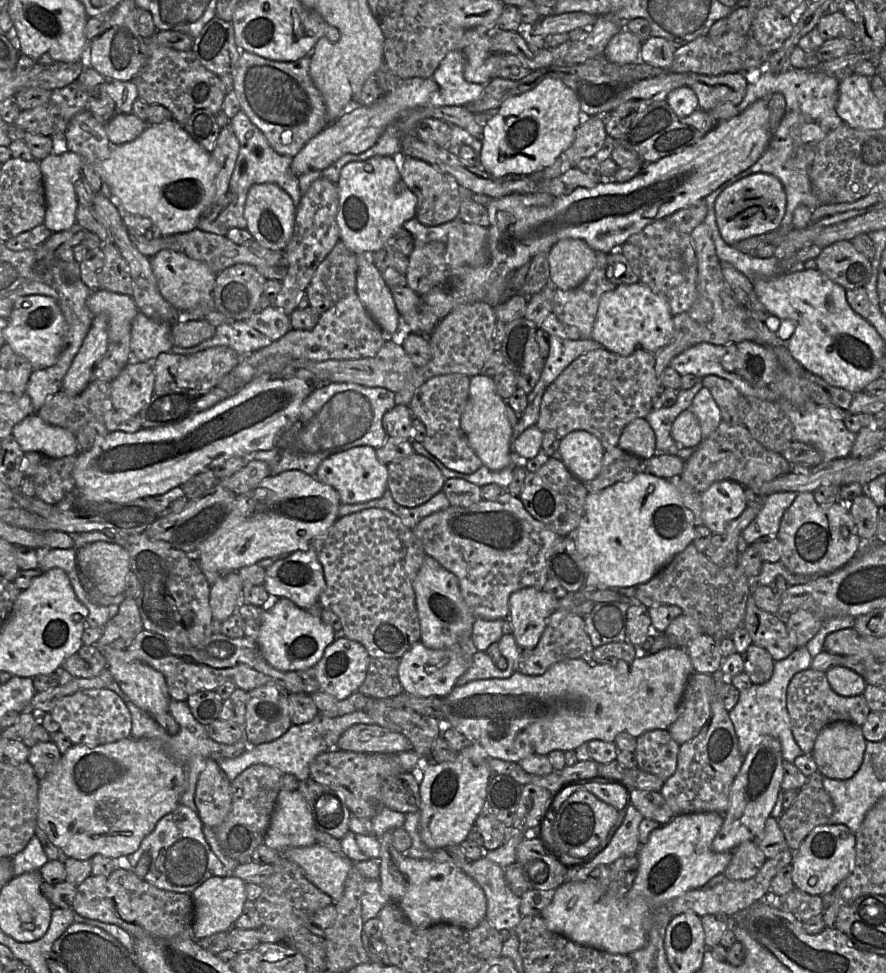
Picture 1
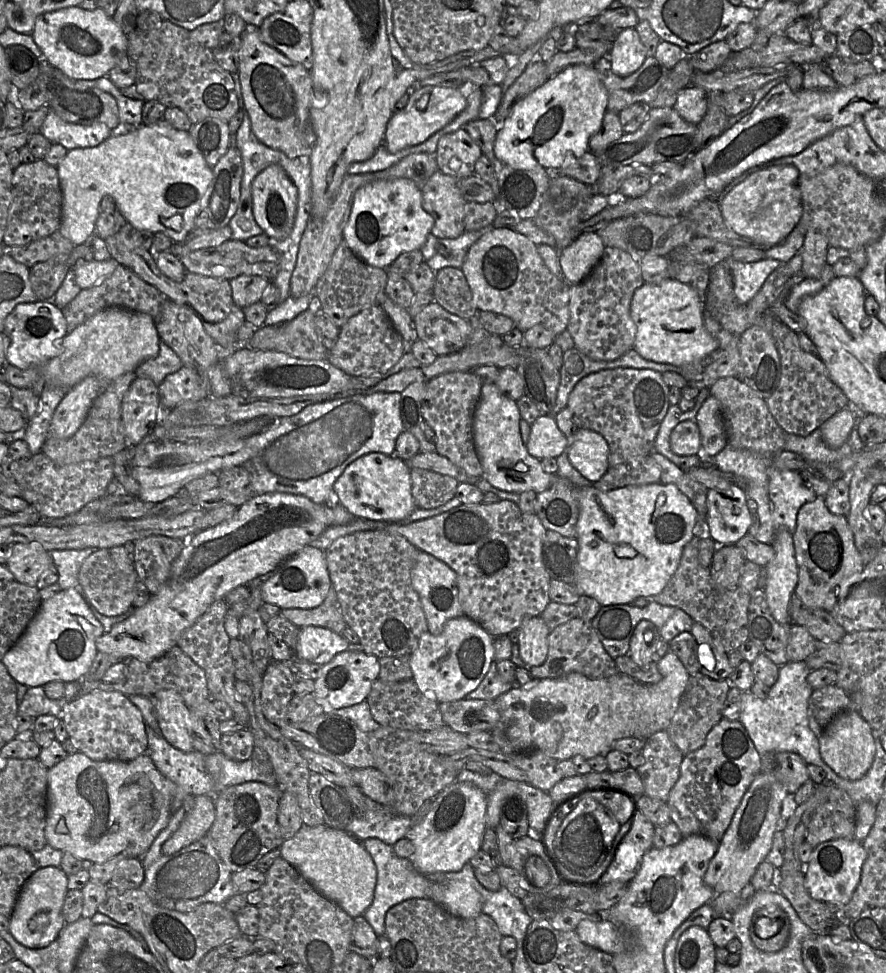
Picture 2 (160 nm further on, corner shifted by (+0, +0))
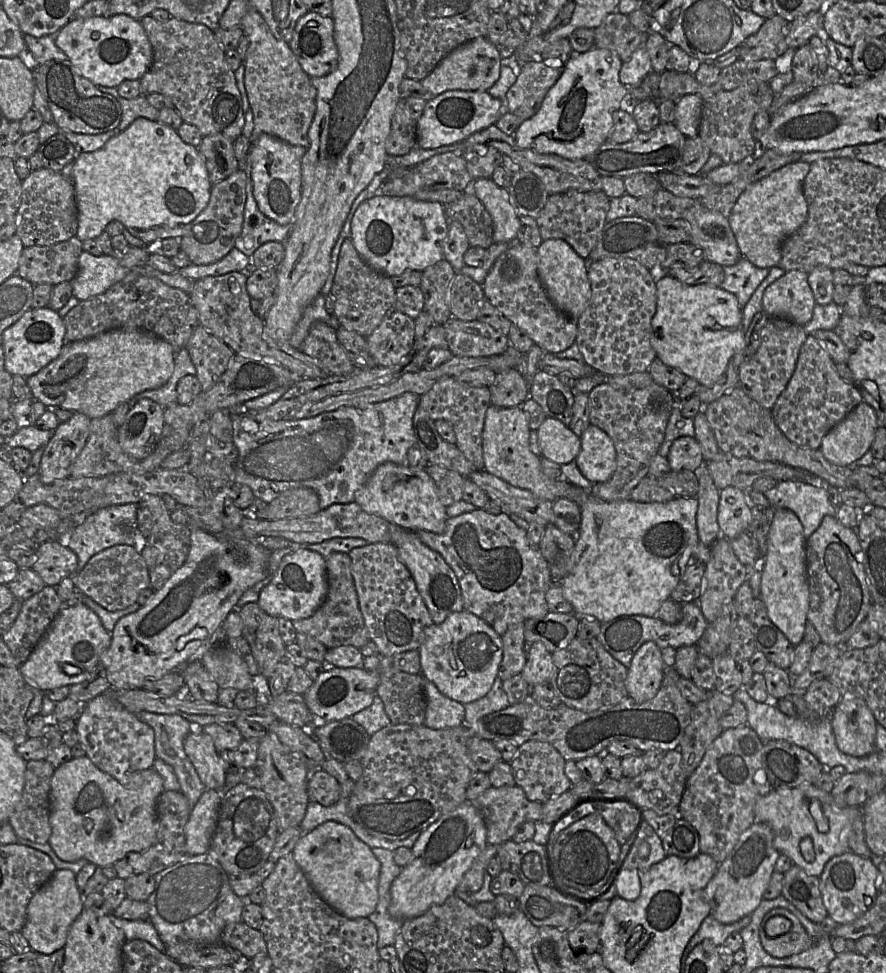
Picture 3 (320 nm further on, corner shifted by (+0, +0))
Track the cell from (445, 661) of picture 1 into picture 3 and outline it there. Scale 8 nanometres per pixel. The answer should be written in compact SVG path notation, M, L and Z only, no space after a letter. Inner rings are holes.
M462 610L425 630L419 653L421 675L432 681L443 695L464 704L482 698L491 689L502 661L503 644L501 636L488 623Z

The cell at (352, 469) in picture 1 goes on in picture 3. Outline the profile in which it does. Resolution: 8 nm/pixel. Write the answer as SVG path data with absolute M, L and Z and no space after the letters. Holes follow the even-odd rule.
M387 462L380 465L355 493L355 503L365 512L384 518L407 530L425 530L440 534L445 530L448 515L440 502L436 486L425 470Z

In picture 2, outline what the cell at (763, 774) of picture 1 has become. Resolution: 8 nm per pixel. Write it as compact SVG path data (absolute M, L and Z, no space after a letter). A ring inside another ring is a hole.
M760 772L755 777L737 807L703 877L704 883L716 894L739 893L751 882L759 864L766 861L772 848L773 835L787 795L786 789L773 776Z

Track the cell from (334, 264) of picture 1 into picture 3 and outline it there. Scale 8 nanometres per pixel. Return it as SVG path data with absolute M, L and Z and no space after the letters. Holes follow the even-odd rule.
M346 239L340 249L330 292L334 316L340 326L368 337L395 310L395 291L391 278L371 268L359 255L353 242Z

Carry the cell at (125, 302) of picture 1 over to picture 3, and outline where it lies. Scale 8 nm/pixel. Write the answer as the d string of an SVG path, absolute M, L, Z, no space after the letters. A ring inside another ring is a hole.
M113 329L92 338L66 342L60 355L36 374L26 378L35 400L47 408L79 412L90 419L112 414L117 406L140 392L162 387L174 371L175 350L157 335L140 329Z

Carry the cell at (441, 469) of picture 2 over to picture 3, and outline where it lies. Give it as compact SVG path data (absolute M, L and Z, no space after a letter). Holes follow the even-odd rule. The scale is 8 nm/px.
M485 470L474 471L466 479L478 485L503 513L517 515L528 523L536 522L543 526L553 523L553 502L540 499Z

